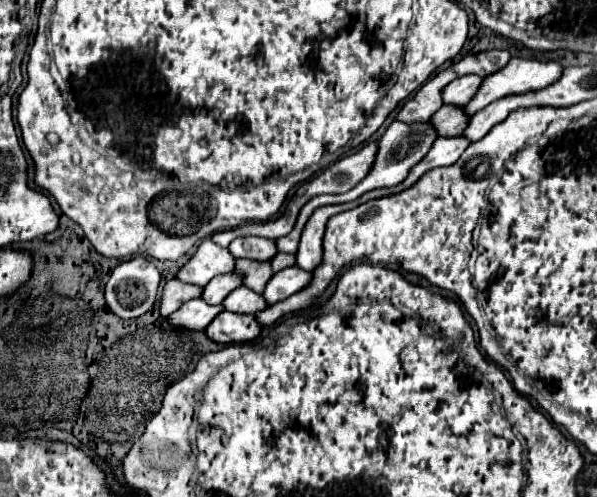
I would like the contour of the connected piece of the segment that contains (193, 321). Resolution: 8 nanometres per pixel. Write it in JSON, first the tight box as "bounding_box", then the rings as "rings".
{"bounding_box":[167,298,223,330],"rings":[[[201,298],[185,302],[177,312],[173,312],[167,322],[173,328],[185,328],[185,330],[205,330],[207,324],[223,312],[223,306],[209,306]]]}

